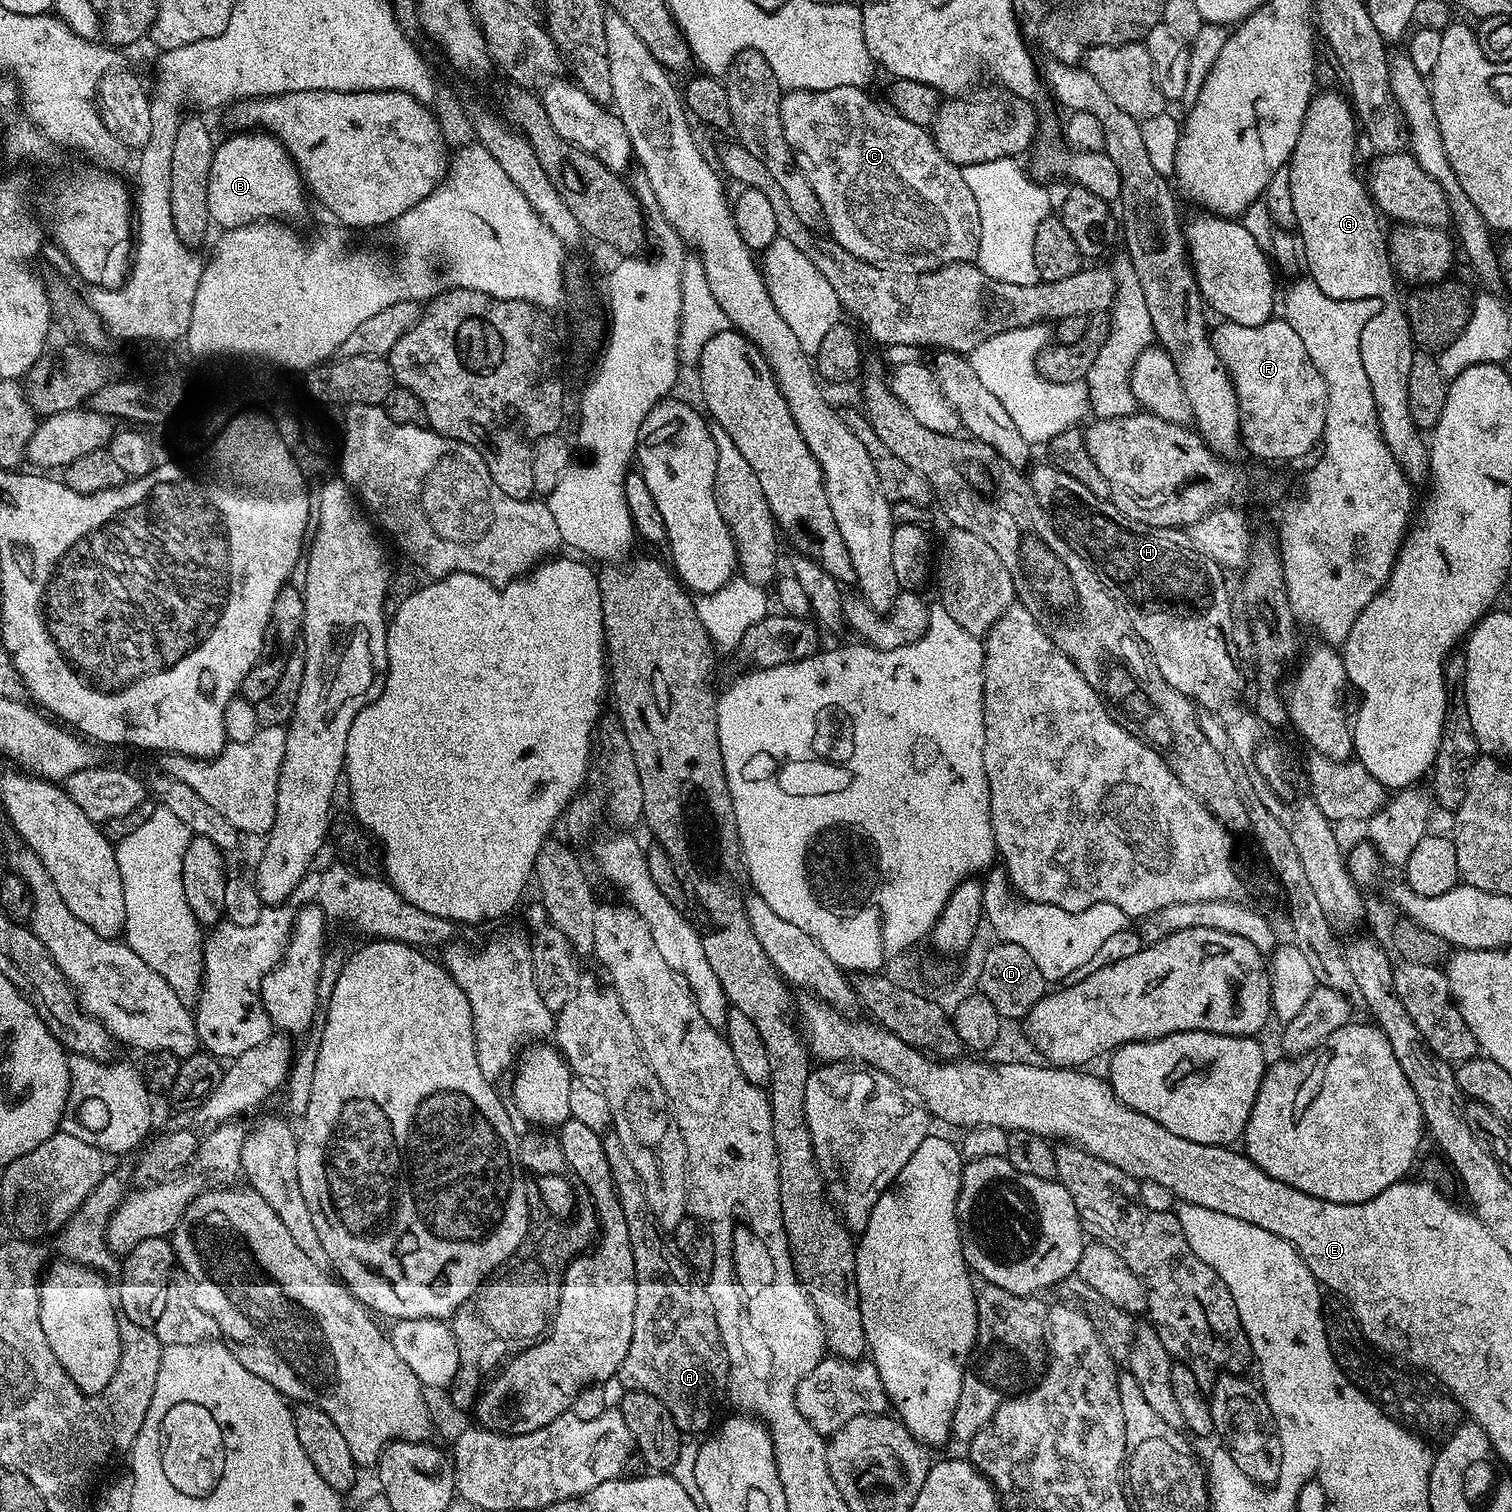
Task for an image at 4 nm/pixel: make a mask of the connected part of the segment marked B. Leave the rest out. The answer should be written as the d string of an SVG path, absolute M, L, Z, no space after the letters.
M240 130L232 135L236 136L217 143L214 162L210 166L210 186L206 194L209 221L215 227L217 224L220 230L227 230L269 218L279 218L284 222L298 219L304 212L306 185L284 144L263 130Z

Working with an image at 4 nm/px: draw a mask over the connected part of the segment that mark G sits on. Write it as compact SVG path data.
M1324 92L1313 95L1312 101L1308 103L1308 109L1302 122L1302 130L1298 134L1298 142L1292 151L1292 158L1288 161L1286 167L1290 176L1291 201L1294 202L1294 218L1296 219L1295 231L1298 233L1299 247L1304 250L1306 256L1307 275L1326 294L1335 300L1378 300L1383 301L1393 294L1392 287L1398 284L1397 277L1394 275L1392 261L1388 255L1388 241L1386 232L1380 229L1381 217L1378 215L1378 209L1372 202L1371 195L1366 187L1365 181L1356 177L1356 136L1358 140L1358 121L1355 112L1352 111L1352 105L1343 95L1336 92Z

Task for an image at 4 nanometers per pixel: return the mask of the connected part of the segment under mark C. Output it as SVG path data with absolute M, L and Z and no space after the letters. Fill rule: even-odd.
M842 86L834 90L822 90L821 92L793 92L783 93L780 101L780 113L782 114L782 130L786 134L786 142L798 157L798 163L804 169L810 186L814 186L814 194L818 194L818 202L822 202L824 219L827 231L836 228L836 216L852 216L852 220L860 220L864 228L868 228L868 236L876 236L876 240L884 240L888 248L896 248L896 258L906 256L921 256L924 260L933 260L933 265L966 264L975 261L980 245L980 219L978 218L978 202L974 194L970 194L970 186L966 186L966 178L963 171L957 165L951 164L938 150L938 146L932 140L931 131L922 126L914 126L914 122L906 122L898 113L887 107L879 108L868 97L869 93L863 88Z

